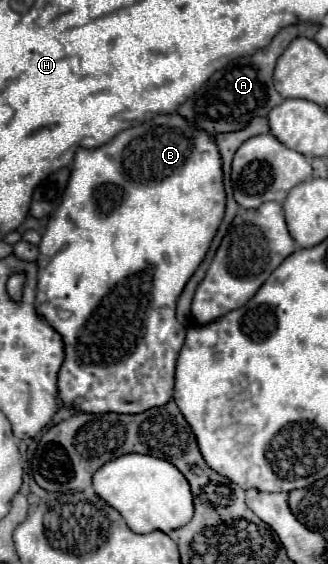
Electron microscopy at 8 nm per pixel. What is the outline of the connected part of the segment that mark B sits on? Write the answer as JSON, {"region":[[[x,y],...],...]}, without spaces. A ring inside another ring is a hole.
{"region":[[[178,114],[148,116],[144,124],[122,130],[116,138],[112,138],[108,144],[100,148],[94,148],[94,150],[80,148],[74,156],[72,174],[70,174],[70,180],[68,180],[68,186],[66,186],[66,192],[60,204],[62,206],[48,220],[46,232],[38,246],[40,256],[38,256],[38,288],[36,288],[36,312],[64,340],[64,362],[58,372],[60,402],[64,406],[70,406],[78,412],[88,412],[88,414],[104,414],[104,412],[140,414],[140,412],[146,412],[148,408],[168,404],[168,400],[172,400],[172,390],[174,390],[176,358],[186,338],[186,328],[176,320],[176,300],[182,294],[190,276],[196,272],[196,268],[204,260],[210,248],[210,242],[224,218],[226,194],[224,194],[224,184],[222,184],[222,160],[220,160],[214,140],[206,132],[196,130],[190,122],[186,122]],[[74,204],[92,204],[92,206],[88,210],[74,214]]]}

